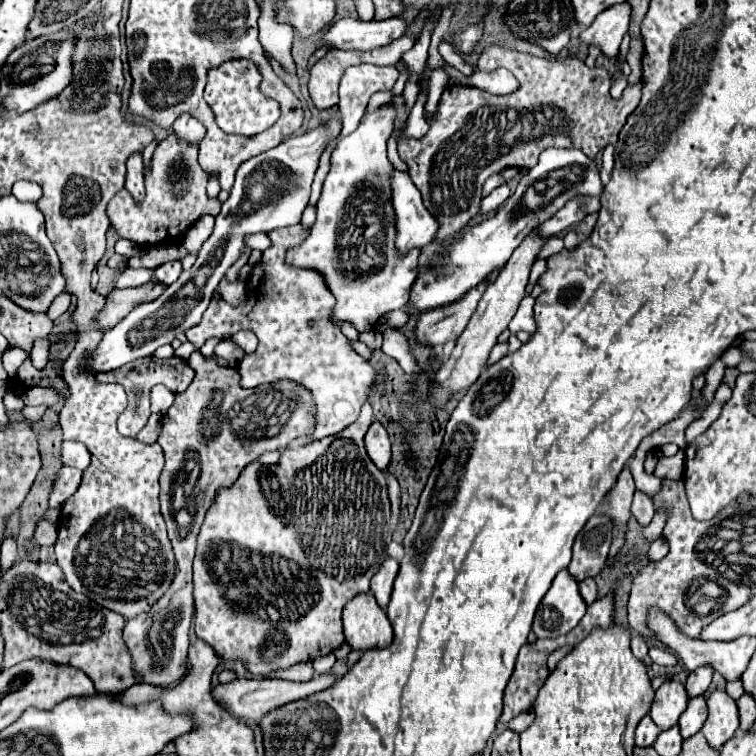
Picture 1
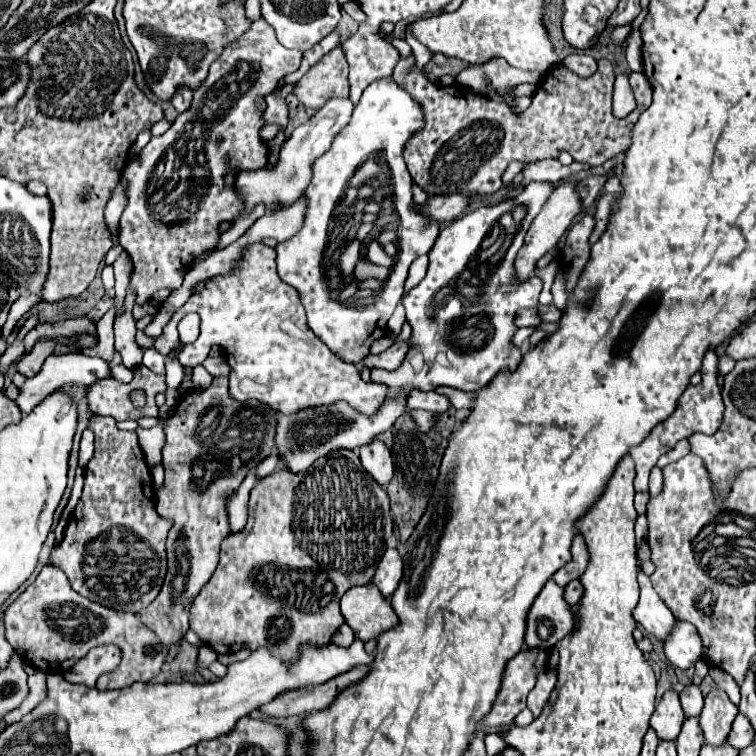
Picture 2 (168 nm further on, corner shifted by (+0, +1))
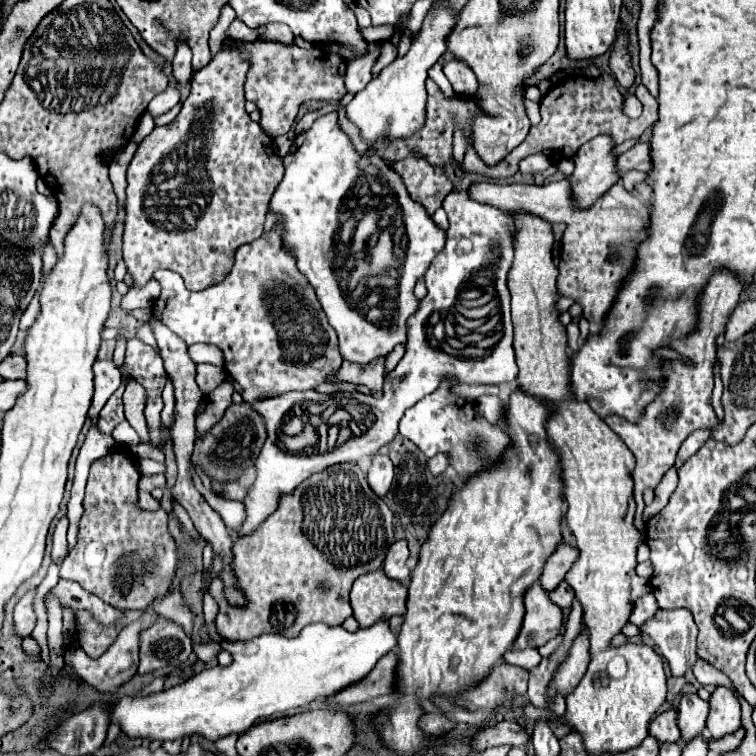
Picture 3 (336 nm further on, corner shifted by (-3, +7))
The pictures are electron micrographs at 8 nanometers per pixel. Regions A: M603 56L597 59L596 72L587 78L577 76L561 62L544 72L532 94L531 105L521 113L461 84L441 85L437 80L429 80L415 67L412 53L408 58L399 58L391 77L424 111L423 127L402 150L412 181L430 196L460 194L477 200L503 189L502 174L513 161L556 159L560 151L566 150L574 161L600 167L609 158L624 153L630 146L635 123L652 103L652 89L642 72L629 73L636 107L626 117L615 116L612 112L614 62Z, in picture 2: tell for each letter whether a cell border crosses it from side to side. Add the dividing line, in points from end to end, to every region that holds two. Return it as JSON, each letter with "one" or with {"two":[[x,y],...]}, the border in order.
{"A":"one"}

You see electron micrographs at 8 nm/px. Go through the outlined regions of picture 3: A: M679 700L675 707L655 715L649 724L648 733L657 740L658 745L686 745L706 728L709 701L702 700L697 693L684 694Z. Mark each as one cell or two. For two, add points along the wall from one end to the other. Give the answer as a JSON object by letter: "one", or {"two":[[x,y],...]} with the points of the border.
{"A":{"two":[[676,706],[675,721],[679,729],[679,742]]}}

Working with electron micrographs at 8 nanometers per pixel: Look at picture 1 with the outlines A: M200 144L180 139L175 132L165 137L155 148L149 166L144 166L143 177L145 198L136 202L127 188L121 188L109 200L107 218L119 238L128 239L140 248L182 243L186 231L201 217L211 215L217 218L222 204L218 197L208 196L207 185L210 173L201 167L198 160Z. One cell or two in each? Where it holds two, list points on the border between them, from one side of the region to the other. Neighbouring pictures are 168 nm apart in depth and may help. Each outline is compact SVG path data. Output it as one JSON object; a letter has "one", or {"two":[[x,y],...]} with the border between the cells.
{"A":"one"}

